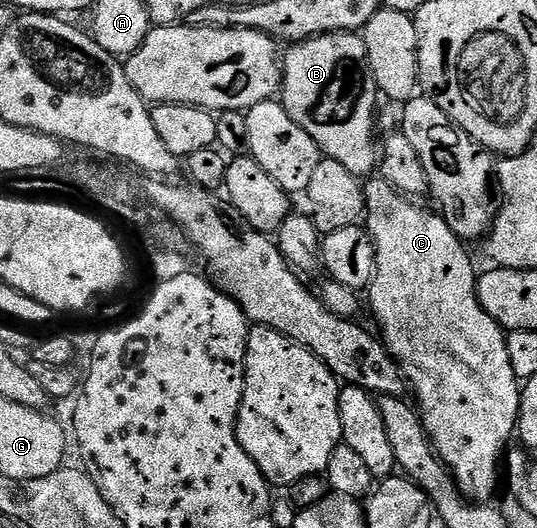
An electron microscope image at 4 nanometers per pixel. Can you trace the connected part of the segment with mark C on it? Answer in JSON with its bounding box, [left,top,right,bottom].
[363,176,521,504]

